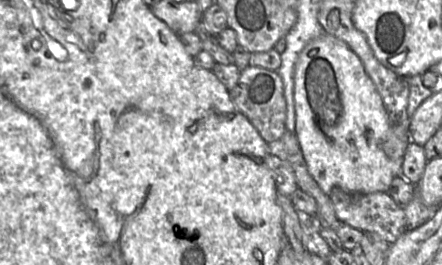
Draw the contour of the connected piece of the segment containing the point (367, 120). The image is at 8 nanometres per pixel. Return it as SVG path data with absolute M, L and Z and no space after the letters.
M322 33L319 37L311 40L302 49L295 63L294 104L296 118L294 133L298 138L308 171L324 193L330 195L335 188L339 188L348 193L356 194L369 194L389 191L393 179L400 173L403 161L390 159L382 149L382 143L388 130L390 129L390 116L383 104L379 93L375 88L373 81L367 75L361 59L344 41L330 34Z

